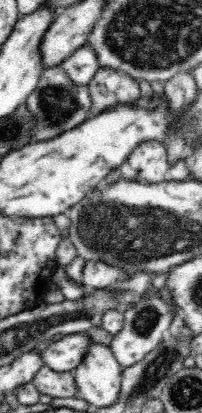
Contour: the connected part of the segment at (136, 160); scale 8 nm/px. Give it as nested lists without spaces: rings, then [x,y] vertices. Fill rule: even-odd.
[[[147,140],[128,156],[126,162],[135,170],[137,179],[146,183],[161,183],[167,180],[170,164],[166,147],[157,140]]]

